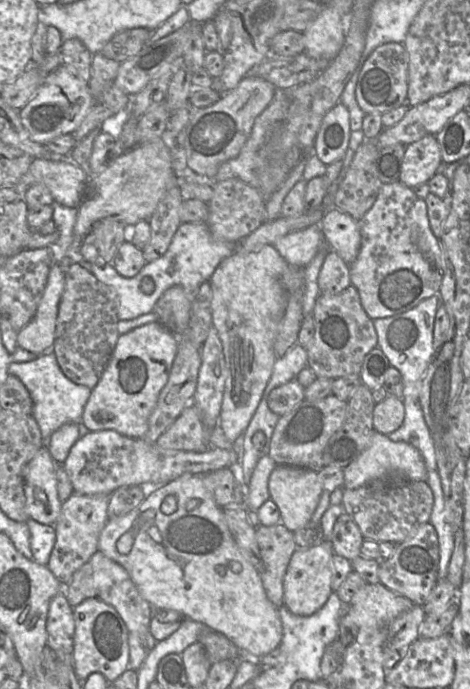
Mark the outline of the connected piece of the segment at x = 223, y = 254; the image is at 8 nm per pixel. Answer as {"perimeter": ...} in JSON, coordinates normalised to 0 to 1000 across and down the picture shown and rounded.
{"perimeter":[[[387,322],[383,325],[383,328],[379,329],[377,335],[372,337],[372,340],[366,344],[366,348],[362,351],[362,356],[357,357],[357,361],[353,363],[353,366],[349,367],[347,372],[343,372],[340,374],[321,379],[321,380],[313,380],[304,389],[298,392],[298,395],[279,403],[268,403],[257,401],[238,386],[238,383],[223,383],[219,386],[209,386],[196,382],[189,382],[185,379],[181,379],[172,372],[130,372],[130,373],[143,373],[145,377],[149,377],[151,380],[160,380],[170,383],[172,386],[177,386],[185,393],[189,393],[194,398],[198,398],[211,408],[215,408],[217,411],[236,415],[245,424],[247,424],[247,430],[249,430],[249,446],[247,446],[247,453],[249,453],[249,460],[253,464],[279,464],[285,462],[291,462],[300,457],[313,456],[313,454],[321,454],[326,451],[328,443],[332,441],[332,438],[336,437],[336,434],[340,433],[340,430],[362,417],[368,415],[385,415],[391,418],[391,421],[398,425],[404,425],[409,430],[409,438],[411,438],[411,430],[413,430],[413,424],[421,419],[421,417],[432,412],[434,409],[445,408],[447,402],[451,401],[451,398],[455,396],[457,390],[462,389],[462,386],[468,383],[468,380],[472,380],[477,376],[485,374],[487,372],[491,372],[496,367],[500,367],[502,364],[502,358],[504,358],[504,353],[489,353],[483,350],[470,350],[470,348],[462,348],[457,347],[451,340],[447,338],[445,331],[440,329],[438,324],[413,324],[413,322]]]}

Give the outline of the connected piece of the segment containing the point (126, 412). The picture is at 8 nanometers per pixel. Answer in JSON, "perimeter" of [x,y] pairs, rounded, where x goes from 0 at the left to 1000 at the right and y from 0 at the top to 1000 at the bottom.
{"perimeter":[[[338,467],[289,475],[255,486],[236,520],[179,591],[172,612],[191,626],[240,624],[283,637],[306,637],[315,610],[355,556],[379,511],[381,489]]]}

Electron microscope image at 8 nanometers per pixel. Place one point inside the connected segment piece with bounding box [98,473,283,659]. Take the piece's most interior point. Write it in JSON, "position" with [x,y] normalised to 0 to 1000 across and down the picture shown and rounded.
{"position":[398,814]}

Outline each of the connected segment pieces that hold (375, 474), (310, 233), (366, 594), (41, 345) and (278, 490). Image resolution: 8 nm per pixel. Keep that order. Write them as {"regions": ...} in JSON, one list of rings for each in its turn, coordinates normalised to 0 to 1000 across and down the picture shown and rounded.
{"regions":[[[[796,627],[787,647],[738,678],[732,685],[732,710],[757,710],[779,702],[821,695],[862,694],[877,698],[906,698],[909,682],[902,666],[887,650],[864,642],[840,642],[823,631]]],[[[662,328],[594,344],[581,357],[613,383],[649,388],[691,354],[681,328]]],[[[809,845],[779,846],[736,880],[723,907],[766,913],[821,906],[879,880],[877,872]]],[[[115,380],[70,462],[36,482],[38,502],[77,515],[113,505],[126,440],[138,417],[136,389]]],[[[587,673],[570,698],[574,724],[596,742],[598,759],[623,774],[662,755],[687,711],[674,685],[613,675]]]]}

